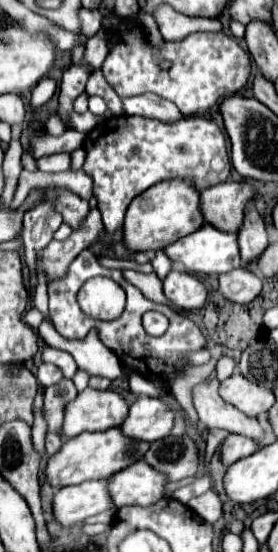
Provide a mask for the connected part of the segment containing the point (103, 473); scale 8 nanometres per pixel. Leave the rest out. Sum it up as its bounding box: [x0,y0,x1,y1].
[43,428,149,488]

